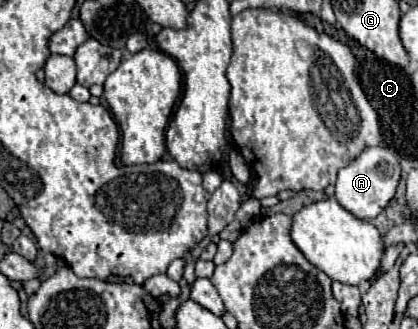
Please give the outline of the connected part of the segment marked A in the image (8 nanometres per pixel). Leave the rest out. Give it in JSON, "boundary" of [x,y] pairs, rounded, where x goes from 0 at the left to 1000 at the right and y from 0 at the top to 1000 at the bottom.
{"boundary":[[[883,444],[835,505],[811,517],[801,559],[801,602],[844,657],[864,669],[892,669],[902,650],[916,644],[916,632],[945,596],[955,547],[959,547],[959,505],[950,468],[916,444]]]}

